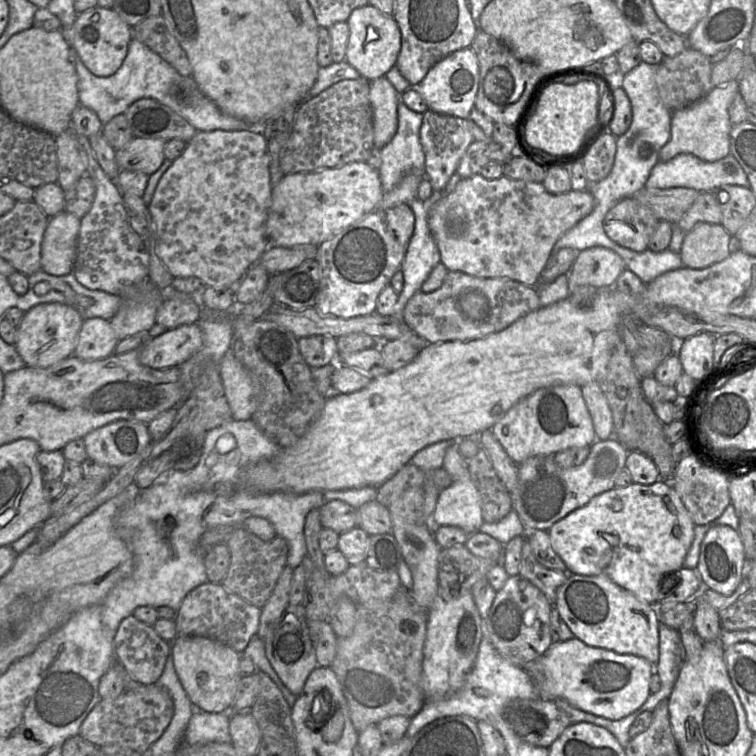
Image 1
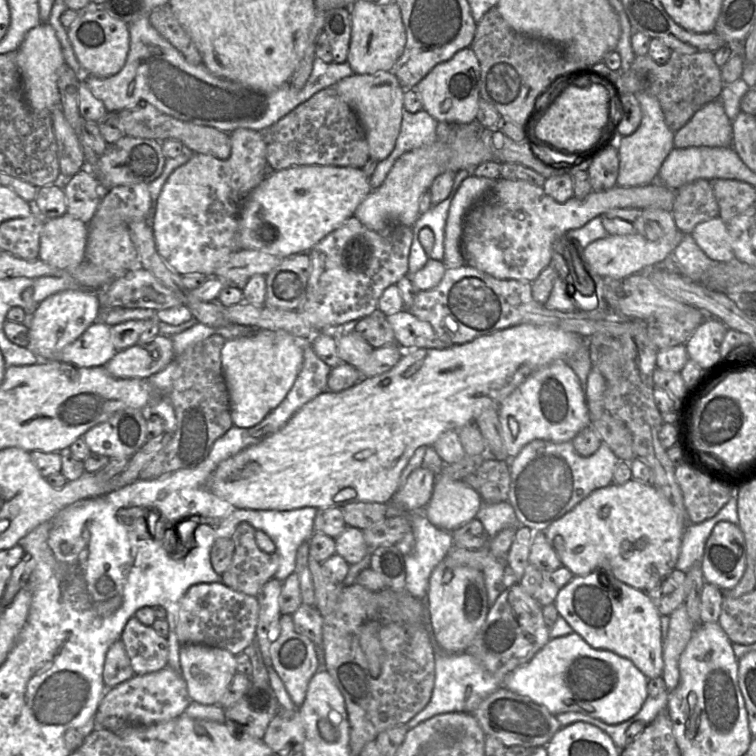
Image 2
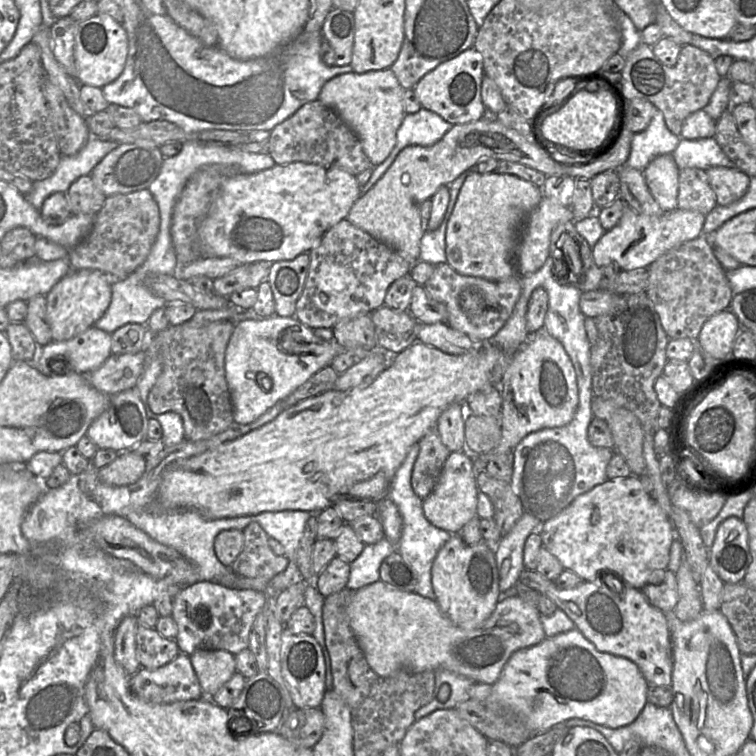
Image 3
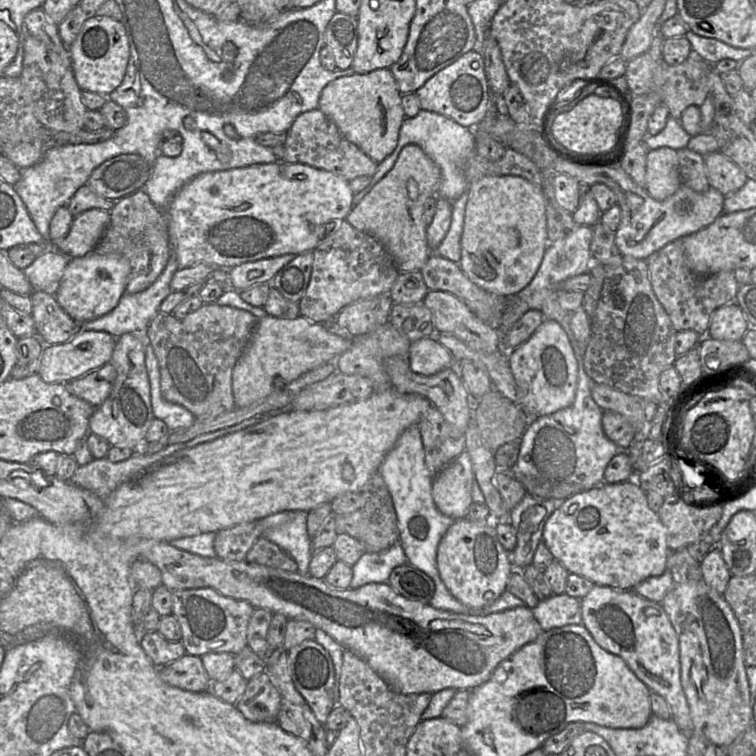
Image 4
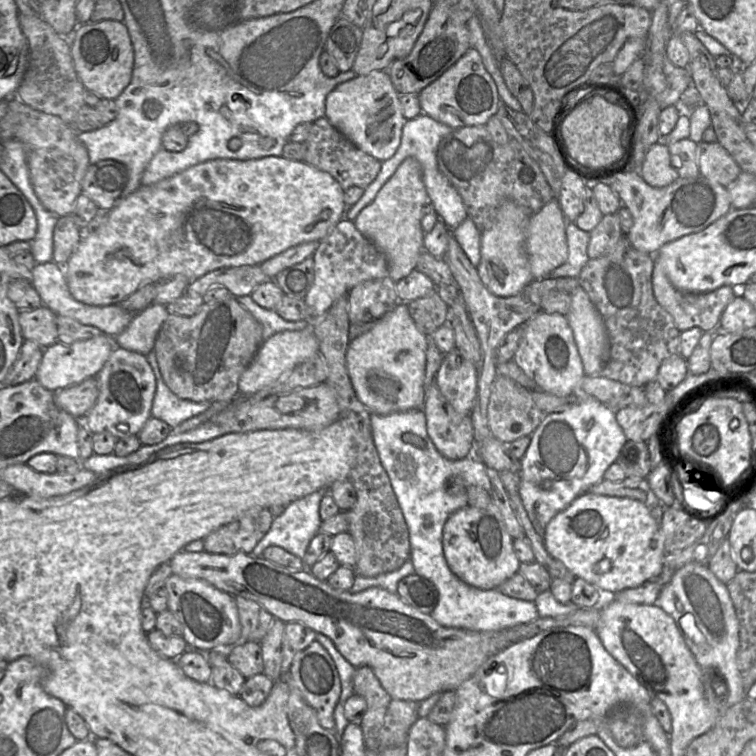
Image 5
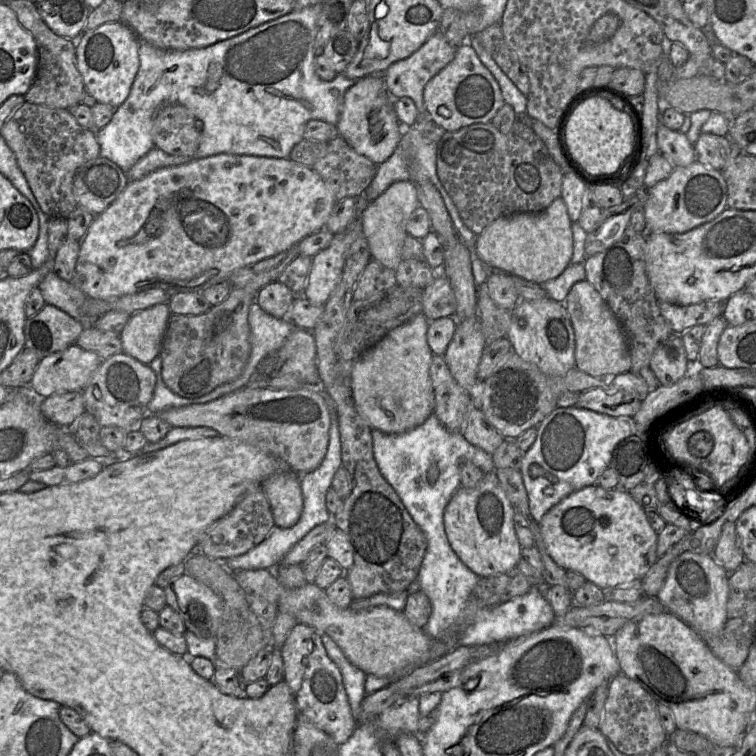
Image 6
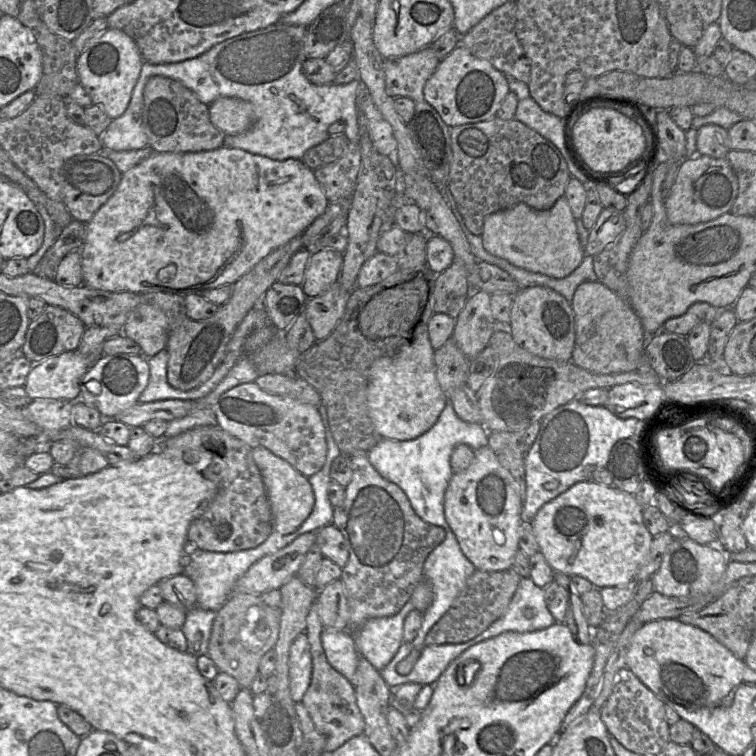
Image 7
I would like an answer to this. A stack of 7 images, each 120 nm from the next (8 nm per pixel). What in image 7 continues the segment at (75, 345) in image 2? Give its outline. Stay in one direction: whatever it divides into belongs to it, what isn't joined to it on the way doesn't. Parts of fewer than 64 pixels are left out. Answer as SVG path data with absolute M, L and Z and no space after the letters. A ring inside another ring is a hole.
M77 350L66 351L34 364L23 386L30 400L77 401L82 378L91 364Z

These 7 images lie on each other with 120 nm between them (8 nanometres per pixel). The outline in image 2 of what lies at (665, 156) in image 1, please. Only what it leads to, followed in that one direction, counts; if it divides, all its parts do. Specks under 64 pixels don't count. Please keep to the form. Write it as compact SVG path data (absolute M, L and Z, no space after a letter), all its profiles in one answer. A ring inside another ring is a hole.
M720 98L699 109L674 134L674 148L732 146L732 121Z

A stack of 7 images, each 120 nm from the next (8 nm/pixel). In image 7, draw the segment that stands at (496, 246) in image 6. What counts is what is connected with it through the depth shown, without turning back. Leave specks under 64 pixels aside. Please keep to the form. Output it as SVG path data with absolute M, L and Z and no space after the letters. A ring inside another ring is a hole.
M564 196L548 210L535 210L518 203L491 213L484 219L481 239L484 249L491 255L518 268L556 279L571 274L585 256L578 239L575 219Z

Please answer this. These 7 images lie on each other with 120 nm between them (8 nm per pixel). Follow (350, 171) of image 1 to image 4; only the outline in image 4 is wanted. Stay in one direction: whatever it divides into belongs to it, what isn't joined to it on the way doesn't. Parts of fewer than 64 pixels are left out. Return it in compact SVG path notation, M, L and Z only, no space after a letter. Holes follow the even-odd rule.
M276 161L274 163L254 164L242 168L230 170L204 172L187 182L173 197L167 210L166 221L171 250L176 254L179 269L193 267L198 264L210 264L216 268L229 270L235 266L253 262L256 260L281 256L284 254L300 255L312 252L335 230L333 220L344 220L353 208L354 193L350 187L350 181L330 171L318 169L302 163L286 163Z

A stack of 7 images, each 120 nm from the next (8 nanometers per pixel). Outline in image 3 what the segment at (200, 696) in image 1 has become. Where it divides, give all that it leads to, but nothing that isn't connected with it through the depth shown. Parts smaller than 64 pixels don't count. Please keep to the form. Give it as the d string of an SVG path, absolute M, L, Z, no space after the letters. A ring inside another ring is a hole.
M201 649L190 656L203 696L213 696L236 672L235 655L226 650Z

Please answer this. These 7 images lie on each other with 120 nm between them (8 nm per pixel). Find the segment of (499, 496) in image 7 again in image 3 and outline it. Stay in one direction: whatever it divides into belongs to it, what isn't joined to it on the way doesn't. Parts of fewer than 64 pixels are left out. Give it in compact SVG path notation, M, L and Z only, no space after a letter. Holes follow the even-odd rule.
M451 534L437 553L431 575L437 605L460 628L476 629L481 626L491 616L500 600L495 548L484 541L468 545L460 534Z

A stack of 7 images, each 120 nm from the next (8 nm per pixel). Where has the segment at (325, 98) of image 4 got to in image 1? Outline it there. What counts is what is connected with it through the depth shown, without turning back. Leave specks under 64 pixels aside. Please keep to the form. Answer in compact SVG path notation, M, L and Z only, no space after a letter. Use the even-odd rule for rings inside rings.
M385 76L370 81L369 88L373 112L374 147L382 149L393 139L397 131L397 110L401 94Z

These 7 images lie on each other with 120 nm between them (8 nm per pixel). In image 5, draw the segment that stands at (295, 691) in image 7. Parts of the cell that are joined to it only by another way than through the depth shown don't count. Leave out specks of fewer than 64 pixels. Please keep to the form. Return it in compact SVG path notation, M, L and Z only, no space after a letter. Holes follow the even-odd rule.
M286 623L283 635L282 677L289 672L294 656L316 640L316 633L302 623Z

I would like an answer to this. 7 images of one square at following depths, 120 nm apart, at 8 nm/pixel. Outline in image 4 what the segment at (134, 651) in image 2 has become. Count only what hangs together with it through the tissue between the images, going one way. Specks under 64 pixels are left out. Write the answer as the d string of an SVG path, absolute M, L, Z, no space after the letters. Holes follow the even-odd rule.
M144 631L140 637L140 645L156 667L162 667L185 654L181 640L169 641L157 631Z

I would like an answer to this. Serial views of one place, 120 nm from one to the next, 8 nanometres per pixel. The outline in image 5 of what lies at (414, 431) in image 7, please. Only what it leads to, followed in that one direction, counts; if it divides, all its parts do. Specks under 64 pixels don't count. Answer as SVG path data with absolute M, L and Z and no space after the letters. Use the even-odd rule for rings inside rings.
M398 302L370 330L349 342L348 375L358 399L371 414L389 415L423 407L427 343L428 336L417 329L407 303L403 302Z

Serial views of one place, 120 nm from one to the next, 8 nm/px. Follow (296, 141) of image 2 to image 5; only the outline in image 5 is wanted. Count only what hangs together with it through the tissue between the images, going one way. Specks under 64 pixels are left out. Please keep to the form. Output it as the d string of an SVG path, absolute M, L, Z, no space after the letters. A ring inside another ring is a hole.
M326 117L319 118L312 123L309 136L303 143L306 146L304 162L329 173L344 191L353 186L366 189L381 169L379 160L357 148L333 127Z

